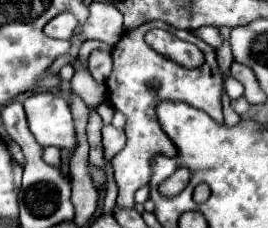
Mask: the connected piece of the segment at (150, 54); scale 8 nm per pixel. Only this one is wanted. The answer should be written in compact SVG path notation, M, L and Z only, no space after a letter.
M150 21L140 25L138 29L130 29L126 31L120 41L114 45L112 51L112 59L114 59L114 67L112 73L106 81L106 89L108 89L108 101L110 105L124 113L126 123L124 123L124 133L126 133L126 147L122 149L122 153L118 153L112 159L114 165L114 179L118 183L118 207L134 207L134 193L138 191L138 187L148 185L150 181L150 159L158 153L162 155L178 155L176 145L172 145L172 139L162 131L158 117L156 117L156 107L160 101L182 101L190 107L202 109L206 111L212 119L216 119L218 123L222 123L222 79L220 79L220 67L216 63L216 51L206 45L204 41L196 39L198 49L204 53L206 63L198 69L184 69L180 65L176 65L174 61L168 61L166 57L158 55L154 49L150 49L144 41L146 31L150 29L164 29L168 33L172 33L178 39L196 39L190 31L180 31L174 27L168 27L162 21Z

